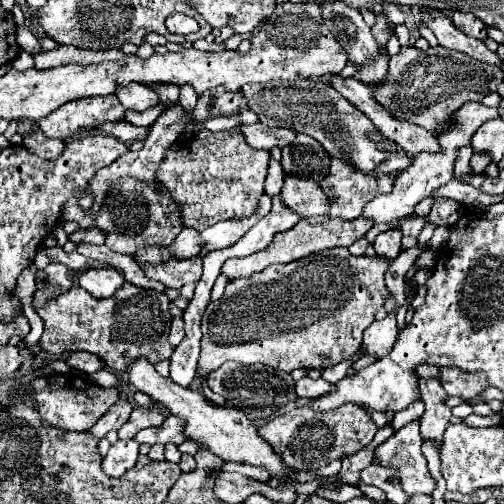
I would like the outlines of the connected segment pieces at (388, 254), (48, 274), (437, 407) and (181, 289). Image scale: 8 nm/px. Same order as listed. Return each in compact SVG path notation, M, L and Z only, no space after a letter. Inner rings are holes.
M391 228L387 232L381 232L375 238L375 242L373 242L375 252L379 256L385 256L389 260L395 260L399 256L399 252L401 252L401 238L403 238L403 234L397 228Z
M51 262L45 270L37 270L37 290L33 294L33 308L41 308L43 304L47 304L49 300L57 298L59 294L65 294L71 288L71 280L73 280L75 272L71 268L67 268L65 264L59 262Z
M421 378L421 400L425 402L425 414L421 416L421 438L423 442L433 442L437 450L441 450L443 444L443 432L451 418L451 408L445 404L447 392L441 388L437 380Z
M193 256L187 260L171 258L157 266L143 266L145 276L151 280L159 280L167 288L175 288L183 298L191 300L197 280L201 278L201 258Z

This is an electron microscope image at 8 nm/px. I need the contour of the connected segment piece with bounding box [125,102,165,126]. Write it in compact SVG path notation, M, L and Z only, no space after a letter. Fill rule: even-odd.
M155 104L153 108L147 108L145 112L131 112L131 110L127 110L125 112L125 120L127 122L131 122L131 124L137 124L137 126L151 126L159 116L161 116L161 112L165 110L165 104Z

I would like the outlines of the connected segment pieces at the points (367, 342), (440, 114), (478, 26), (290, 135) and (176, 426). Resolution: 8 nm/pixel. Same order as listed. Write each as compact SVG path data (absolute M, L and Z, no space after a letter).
M387 314L387 318L373 322L365 332L363 332L363 354L365 356L373 356L373 358L381 358L385 356L385 352L393 350L393 344L397 342L397 322L395 322L395 314Z
M401 46L399 54L389 58L385 80L371 86L373 98L397 120L409 120L417 126L435 132L461 104L469 100L483 100L489 92L495 92L503 82L503 70L491 64L481 64L463 52L449 48L417 50L415 46Z
M453 12L453 14L451 14L451 20L453 20L453 24L455 24L461 32L465 32L467 36L473 36L473 38L479 38L479 40L483 40L483 38L487 36L485 26L481 24L481 20L477 20L477 18L469 16L469 14Z
M239 124L237 130L241 132L241 136L245 136L245 142L251 148L263 148L263 150L271 150L273 146L287 146L295 140L295 132L289 128L269 128L265 124Z
M169 416L169 418L165 418L165 422L161 426L153 426L153 428L145 428L145 430L137 432L133 436L133 440L139 442L139 444L145 442L149 446L153 446L153 444L167 444L167 442L173 442L173 444L179 446L185 440L183 424L181 424L179 418Z

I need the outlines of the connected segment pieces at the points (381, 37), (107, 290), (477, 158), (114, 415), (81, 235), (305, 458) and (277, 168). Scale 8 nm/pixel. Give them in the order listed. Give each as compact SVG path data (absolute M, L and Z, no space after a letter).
M375 15L375 24L371 32L383 51L386 51L386 44L393 34L392 24L385 15Z
M91 266L87 272L79 276L79 286L99 300L111 298L123 284L123 274L109 266Z
M473 154L473 156L471 156L471 168L473 168L473 174L475 174L475 176L481 176L489 162L491 162L491 160L489 160L487 154Z
M119 400L119 402L115 402L113 408L109 408L109 412L89 430L89 436L105 438L105 434L107 434L109 430L119 430L119 428L127 422L131 410L133 410L133 406L131 406L129 400Z
M91 228L91 230L77 230L77 232L73 232L71 236L69 236L69 240L73 240L73 242L93 242L93 244L97 244L97 246L103 246L105 244L105 234L99 230L99 228Z
M343 404L333 412L315 412L309 406L303 406L285 416L277 416L259 428L259 434L273 446L277 454L283 456L293 470L319 470L331 460L351 456L371 444L375 432L375 422L363 408L355 404Z
M271 158L271 162L269 162L269 174L267 174L267 180L265 180L265 192L269 196L279 194L281 188L283 188L283 178L285 178L285 174L283 174L283 168L281 168L279 160Z

